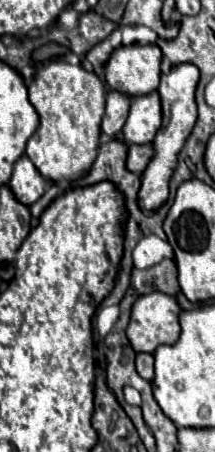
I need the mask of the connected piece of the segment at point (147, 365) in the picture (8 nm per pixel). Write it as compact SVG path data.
M137 353L137 373L147 381L153 379L153 355L151 353Z

